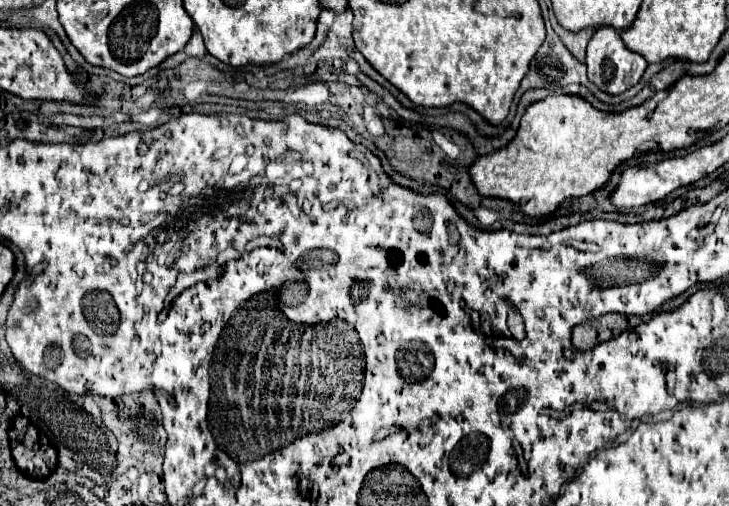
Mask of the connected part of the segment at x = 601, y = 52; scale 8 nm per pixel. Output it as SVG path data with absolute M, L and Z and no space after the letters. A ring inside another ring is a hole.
M603 26L603 28L595 30L593 38L587 44L585 66L587 66L587 78L599 90L603 90L607 94L621 94L621 92L629 90L631 86L635 86L641 80L641 76L647 68L647 60L639 58L639 54L627 50L627 46L623 46L623 40L621 40L619 32L615 32L609 26Z

